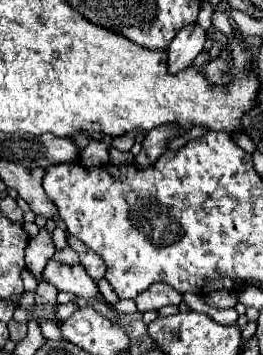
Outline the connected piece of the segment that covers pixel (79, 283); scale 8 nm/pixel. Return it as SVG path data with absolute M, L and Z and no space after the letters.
M49 260L43 270L43 276L57 290L71 292L83 300L97 300L97 302L103 300L97 284L91 280L91 276L85 272L85 268L81 264L71 266L71 264L61 264L61 262Z

